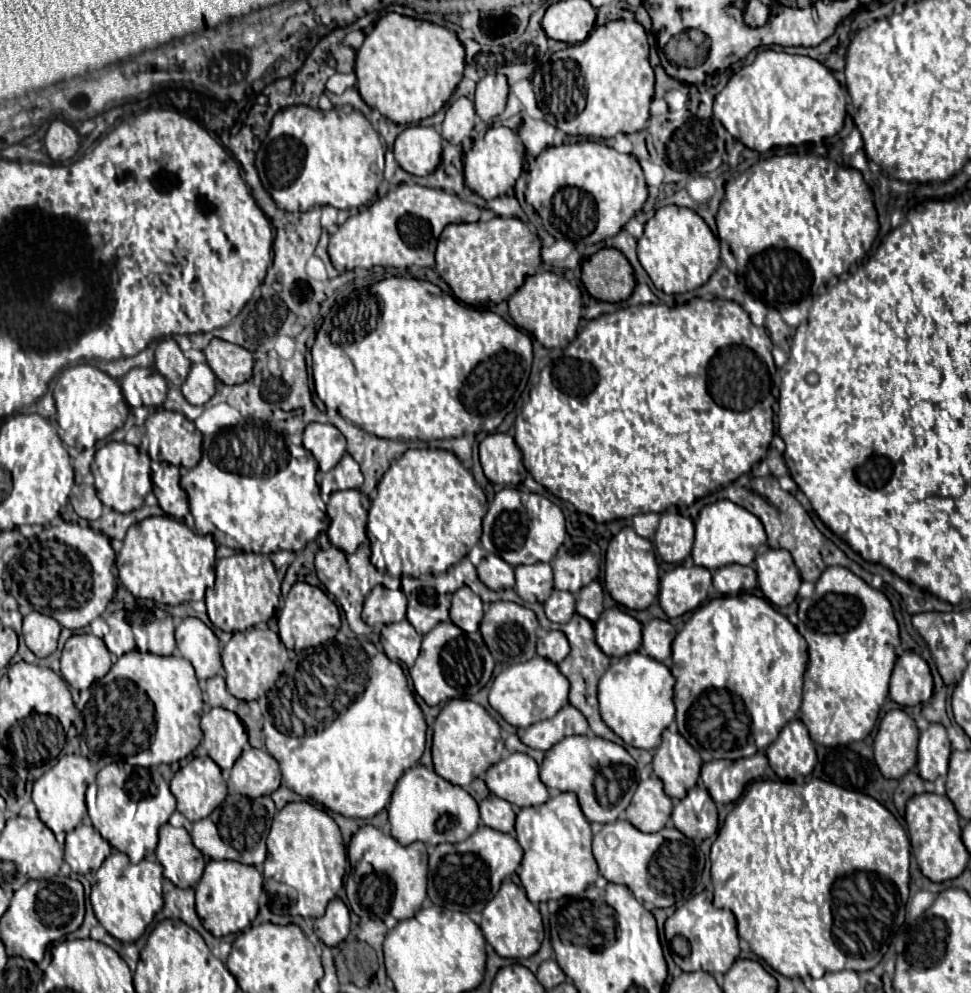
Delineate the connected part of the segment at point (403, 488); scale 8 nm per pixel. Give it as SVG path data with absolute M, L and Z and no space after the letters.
M423 448L423 450L407 450L399 460L395 460L391 464L391 468L387 470L387 474L383 474L379 486L377 486L377 498L371 502L371 508L369 508L369 518L367 518L367 535L370 540L371 546L371 563L377 568L380 563L383 562L386 566L386 570L395 574L395 576L401 577L403 575L410 575L415 578L426 574L433 573L439 574L439 572L445 572L449 566L453 566L455 562L459 562L461 558L465 558L465 554L479 542L481 538L481 520L487 512L487 498L485 498L485 492L481 490L481 486L475 482L473 474L459 462L459 458L443 449L430 449Z

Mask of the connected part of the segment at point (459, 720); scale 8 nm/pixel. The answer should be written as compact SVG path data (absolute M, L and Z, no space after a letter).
M449 700L439 712L433 724L433 764L435 772L449 780L451 784L467 788L475 778L485 774L489 766L501 760L503 740L499 724L489 716L489 712L471 700Z

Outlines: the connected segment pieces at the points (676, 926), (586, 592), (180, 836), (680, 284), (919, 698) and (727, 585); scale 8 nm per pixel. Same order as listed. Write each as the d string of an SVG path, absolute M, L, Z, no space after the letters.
M703 890L701 894L693 896L681 908L677 908L673 916L667 918L665 938L671 940L673 936L683 936L689 940L691 952L699 958L701 968L709 974L727 972L739 956L739 936L737 936L735 916L731 910L715 908L713 906L713 894L709 890Z
M593 580L589 586L585 586L583 590L579 590L575 594L577 600L577 612L581 616L585 616L587 620L595 622L599 618L599 614L603 612L603 588L597 580Z
M163 824L159 828L157 860L163 866L163 876L179 888L191 888L199 882L205 860L203 854L193 846L191 836L185 828Z
M663 206L645 224L645 234L639 238L639 262L651 282L665 294L681 294L703 286L719 266L719 240L705 220L691 208Z
M903 652L891 674L889 698L901 706L917 706L933 694L933 676L929 664L915 652Z
M729 564L723 568L717 568L713 572L713 586L721 594L739 594L739 592L751 592L757 584L757 574L751 566L741 564Z

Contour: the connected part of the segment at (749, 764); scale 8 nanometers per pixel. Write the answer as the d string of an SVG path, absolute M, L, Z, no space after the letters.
M755 754L741 760L713 760L703 764L701 778L715 802L737 801L747 785L761 778L767 768L765 754Z

